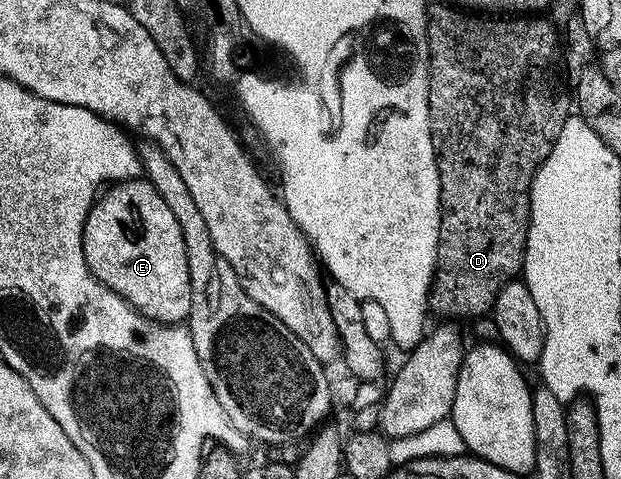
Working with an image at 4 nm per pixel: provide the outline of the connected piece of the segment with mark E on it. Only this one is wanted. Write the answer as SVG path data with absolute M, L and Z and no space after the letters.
M144 177L110 185L94 201L83 228L83 256L94 276L128 306L135 307L150 323L181 324L188 319L191 312L191 280L187 272L183 232L163 196L159 196L159 192L155 192L153 185Z

